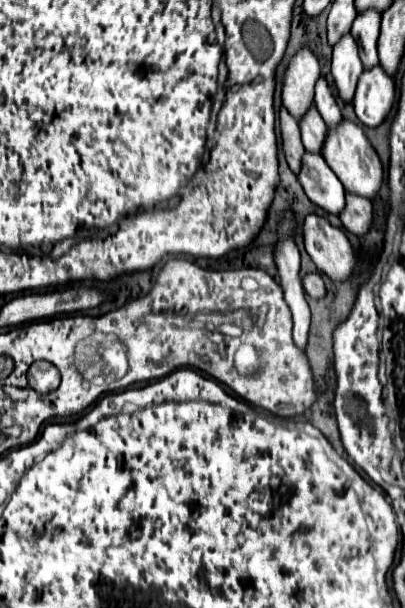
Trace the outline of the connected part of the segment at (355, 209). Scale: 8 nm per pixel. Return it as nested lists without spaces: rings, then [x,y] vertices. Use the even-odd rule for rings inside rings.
[[[346,193],[346,207],[340,215],[342,225],[356,237],[364,237],[372,225],[372,203],[364,197],[356,197]]]

